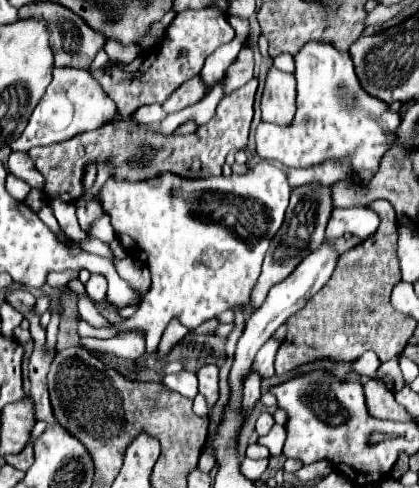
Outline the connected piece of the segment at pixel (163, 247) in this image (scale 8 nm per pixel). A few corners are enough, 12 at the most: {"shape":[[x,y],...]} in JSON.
{"shape":[[278,163],[138,183],[100,203],[152,273],[79,337],[194,330],[248,303],[290,191]]}

